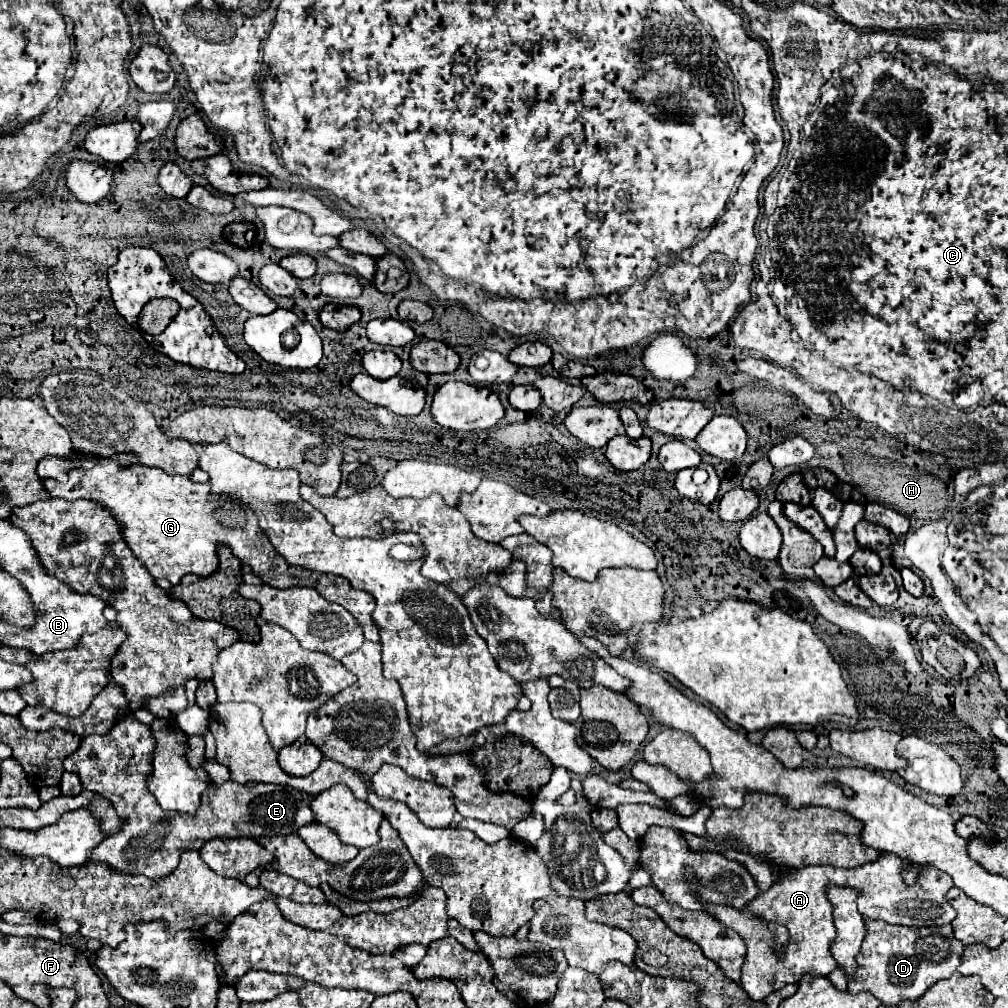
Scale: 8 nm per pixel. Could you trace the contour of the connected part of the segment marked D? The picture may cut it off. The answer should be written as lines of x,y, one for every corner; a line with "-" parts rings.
864,917
866,937
856,955
858,969
848,979
848,991
870,991
886,1005
922,997
936,981
948,979
958,971
964,945
954,937
952,925
942,927
902,927
880,919

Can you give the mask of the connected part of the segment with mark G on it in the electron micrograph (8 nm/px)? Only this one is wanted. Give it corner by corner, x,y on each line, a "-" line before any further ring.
88,459
84,465
82,463
84,461
68,471
66,483
44,479
44,489
50,497
66,501
90,499
110,511
122,525
126,545
154,579
168,579
172,585
178,585
188,573
208,577
218,567
218,545
230,545
232,553
242,563
248,563
256,575
264,577
270,571
272,587
314,587
324,599
348,609
362,627
366,639
378,635
372,621
374,597
370,593
354,589
344,577
338,575
290,567
288,561
272,549
272,543
258,525
256,513
250,507
232,501
228,495
210,493
210,483
194,483
186,475
170,475
162,469
140,463
126,467
112,459

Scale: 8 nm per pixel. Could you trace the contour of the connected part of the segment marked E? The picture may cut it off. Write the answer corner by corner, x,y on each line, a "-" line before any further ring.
132,713
124,715
120,721
116,721
116,725
112,725
112,729
106,735
88,735
80,741
80,747
64,761
64,769
66,771
76,771
82,787
88,791
96,791
102,793
116,809
118,817
124,821
124,825
120,825
120,829
112,835
108,835
92,853
92,861
104,861
114,869
120,869
124,873
142,873
150,879
158,879
164,877
168,873
172,873
178,865
180,853
188,851
188,849
200,849
206,841
210,839
234,839
234,837
262,837
262,835
288,835
288,833
296,833
296,829
314,823
314,813
310,809
310,801
316,795
304,793
304,791
296,791
290,789
288,785
266,785
266,783
246,783
240,785
232,779
228,779
222,785
208,785
208,789
202,793
202,801
200,807
194,815
186,815
186,813
168,813
164,809
160,809
160,805
156,805
156,799
152,797
152,793
148,793
146,787
146,777
152,775
152,753
156,747
156,739
152,737
150,727
142,725
140,721
136,721
136,717
132,717

